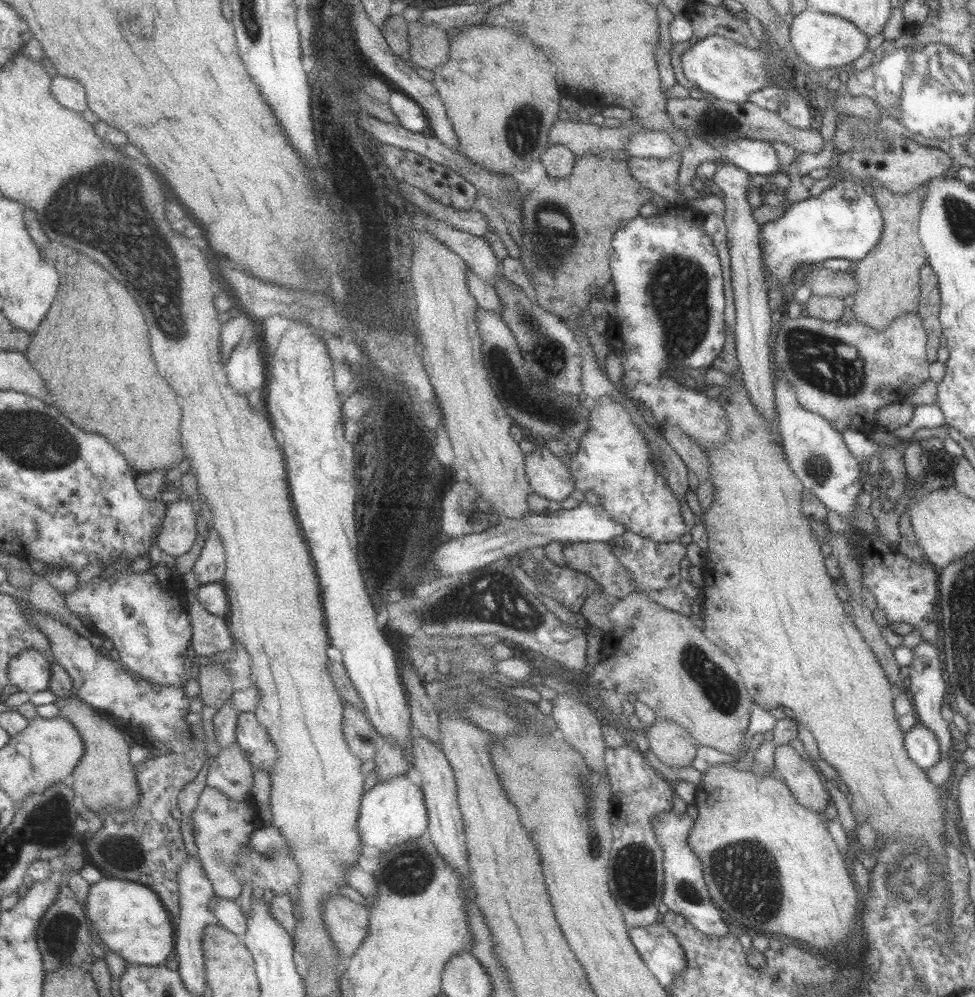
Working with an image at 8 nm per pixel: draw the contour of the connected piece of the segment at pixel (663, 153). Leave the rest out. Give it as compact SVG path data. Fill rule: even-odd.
M646 131L627 138L625 155L637 158L669 159L671 155L682 157L682 149L673 144L665 132Z

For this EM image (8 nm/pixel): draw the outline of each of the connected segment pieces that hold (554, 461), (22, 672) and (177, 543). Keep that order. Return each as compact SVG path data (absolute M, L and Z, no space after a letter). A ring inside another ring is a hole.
M535 446L535 449L524 455L525 474L533 493L546 498L561 502L567 498L567 495L574 489L574 478L570 470L561 463L559 457L555 457L547 446Z
M29 650L11 660L9 681L27 693L44 692L51 686L53 659L37 650Z
M187 499L169 504L161 531L156 535L157 545L173 556L187 554L197 540L197 514Z

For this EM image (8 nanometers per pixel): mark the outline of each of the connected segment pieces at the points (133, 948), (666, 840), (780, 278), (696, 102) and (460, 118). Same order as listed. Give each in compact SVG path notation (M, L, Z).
M101 878L98 883L92 884L87 898L86 915L103 942L115 954L121 955L129 964L142 964L149 966L164 965L167 958L174 956L176 952L176 919L168 911L161 901L157 891L145 886L145 884L132 880L117 880L117 878Z
M672 809L650 816L655 840L662 850L662 904L668 910L692 924L699 932L704 935L715 935L720 937L725 934L727 925L721 918L719 908L714 905L708 890L706 889L702 875L702 864L699 858L693 854L688 845L688 834L694 823L694 816L687 813L675 814Z
M839 181L829 189L825 189L817 197L790 204L783 215L775 221L761 225L763 237L763 274L768 271L772 281L783 290L784 285L791 284L797 266L815 264L820 266L828 258L846 258L853 262L861 260L879 242L883 228L881 212L873 200L871 192L861 186L847 181Z
M703 95L700 99L691 97L686 98L667 98L665 112L670 118L670 122L679 131L683 131L687 140L689 138L701 138L701 141L709 143L709 147L715 151L723 151L723 145L727 141L735 138L749 138L750 140L761 140L767 143L783 143L791 146L795 152L813 153L819 152L823 148L823 138L819 133L809 128L800 128L787 124L777 116L775 111L759 108L750 102L734 103L723 99L711 99L711 96Z
M473 25L466 30L462 30L455 35L450 41L448 59L442 64L437 65L435 69L432 69L432 83L436 88L437 96L441 99L445 112L455 137L457 137L457 143L459 143L459 153L465 157L467 161L471 161L476 166L479 166L485 171L491 171L491 173L511 176L512 172L525 171L533 163L540 161L541 155L545 153L547 146L547 138L551 125L557 118L559 110L559 90L555 86L555 80L551 76L551 64L545 62L545 56L541 56L541 52L537 48L533 48L529 44L529 40L513 34L511 30L505 30L505 28L495 28L495 26L483 26Z

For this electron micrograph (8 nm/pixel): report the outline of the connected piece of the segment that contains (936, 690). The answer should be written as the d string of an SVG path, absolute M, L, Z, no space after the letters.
M920 641L913 650L913 656L908 666L909 677L906 680L907 694L911 698L914 711L916 712L917 722L922 724L927 730L930 730L939 743L939 753L941 759L945 759L953 750L954 741L947 728L948 722L943 718L942 709L946 704L943 702L943 694L947 690L943 674L941 674L941 662L939 660L939 650L925 641Z

